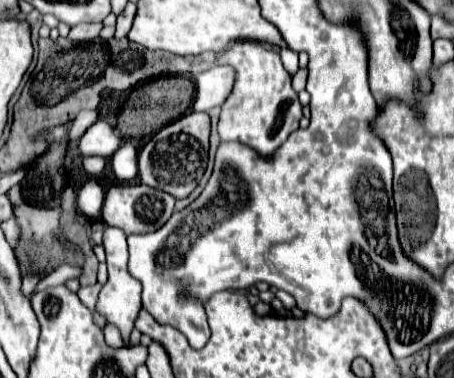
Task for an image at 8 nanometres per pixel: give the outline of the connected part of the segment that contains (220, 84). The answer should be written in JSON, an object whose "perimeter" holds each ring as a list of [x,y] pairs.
{"perimeter":[[[215,66],[195,76],[195,100],[193,110],[207,112],[221,106],[233,88],[233,70],[229,66]]]}

